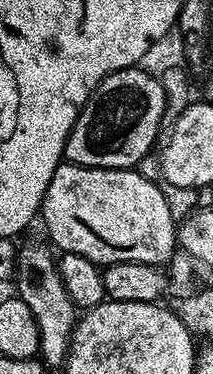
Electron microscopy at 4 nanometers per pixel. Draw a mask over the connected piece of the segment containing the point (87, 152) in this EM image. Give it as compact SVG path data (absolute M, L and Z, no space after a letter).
M140 66L124 68L107 77L81 107L75 126L65 143L64 159L71 164L81 164L84 168L132 169L141 158L154 151L158 143L157 131L161 128L161 120L165 119L165 94L160 79L145 73Z

